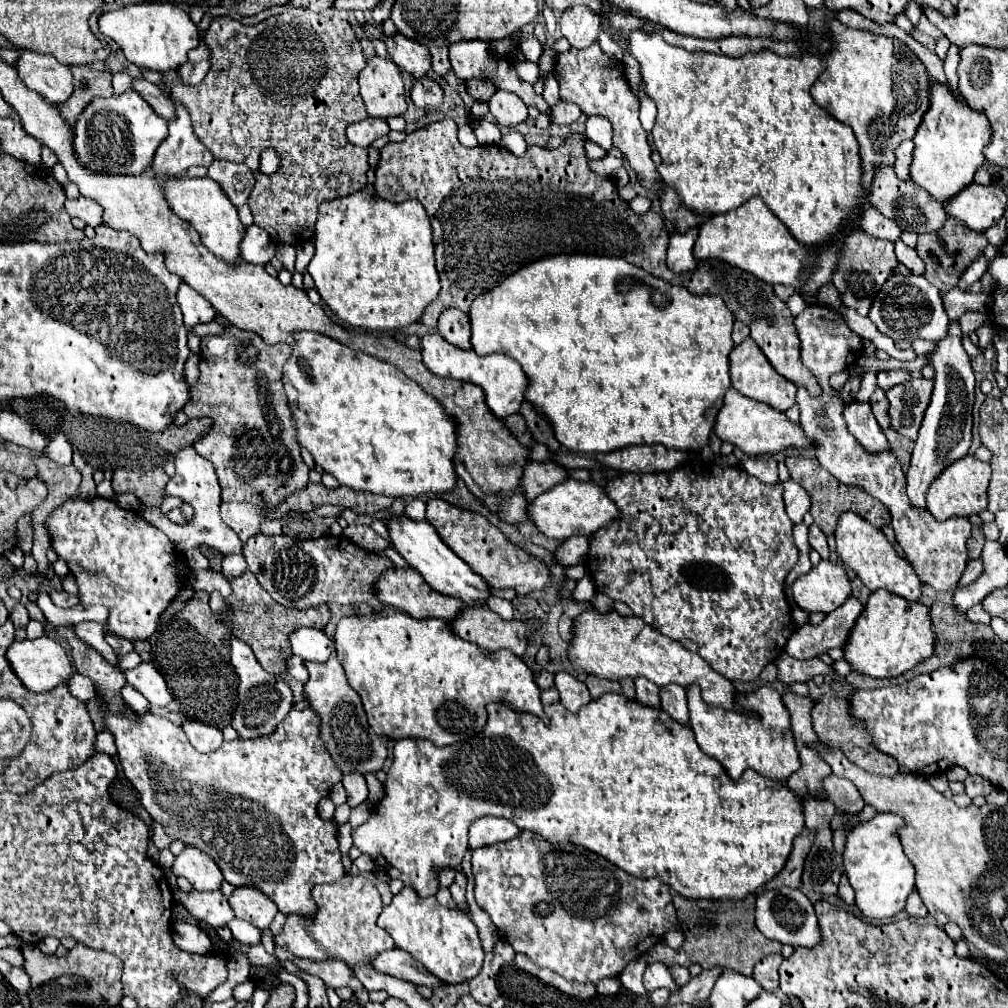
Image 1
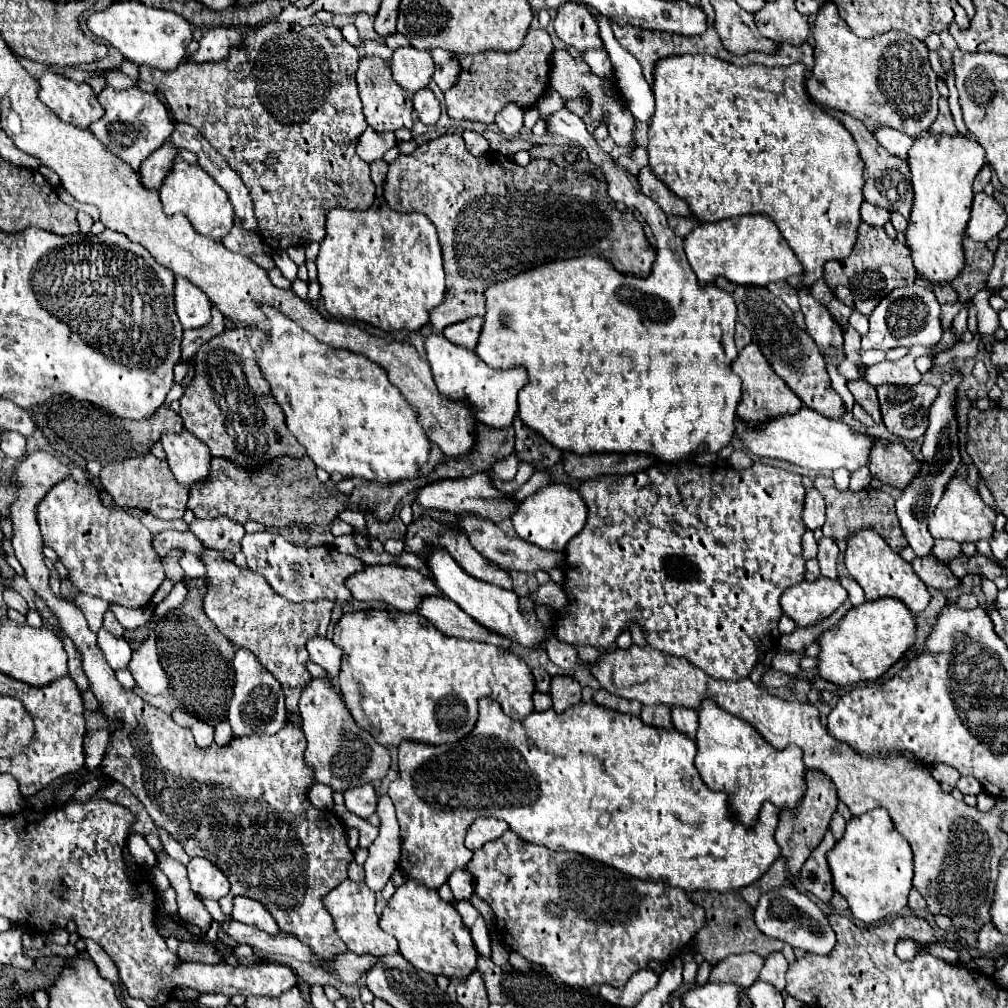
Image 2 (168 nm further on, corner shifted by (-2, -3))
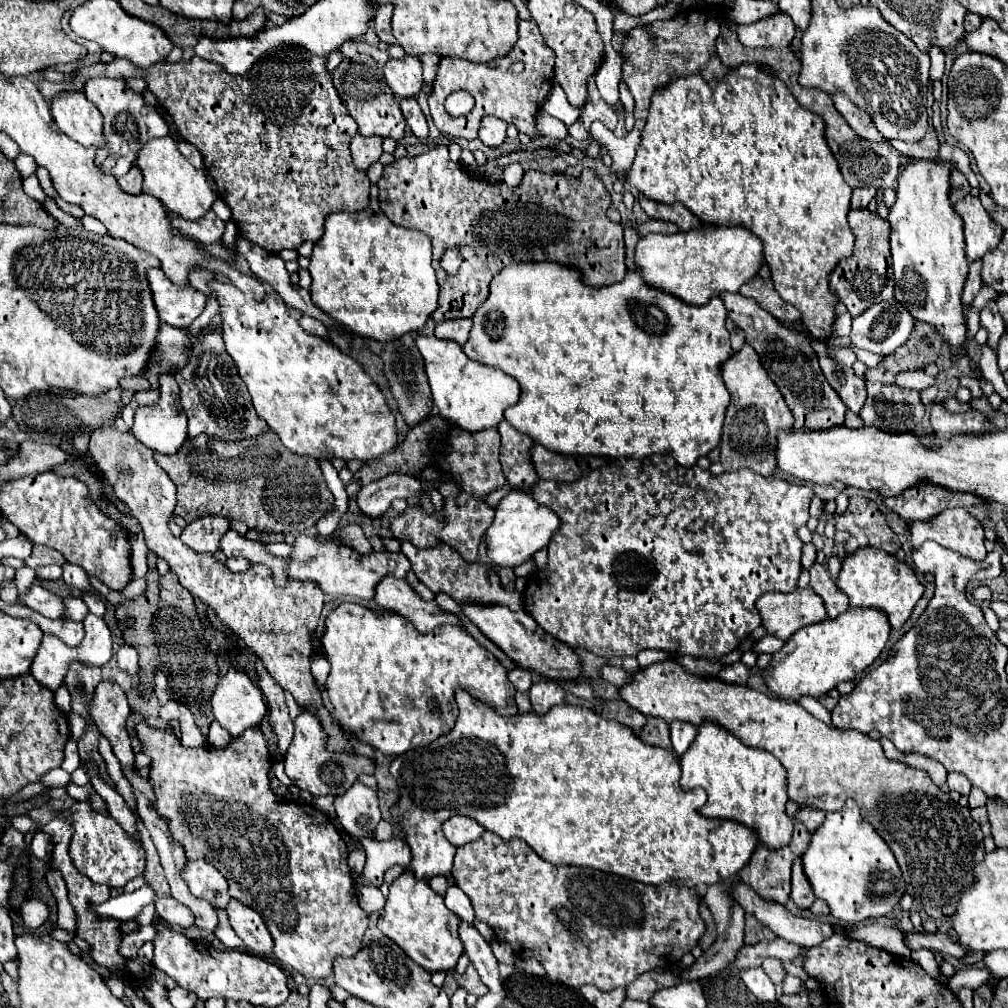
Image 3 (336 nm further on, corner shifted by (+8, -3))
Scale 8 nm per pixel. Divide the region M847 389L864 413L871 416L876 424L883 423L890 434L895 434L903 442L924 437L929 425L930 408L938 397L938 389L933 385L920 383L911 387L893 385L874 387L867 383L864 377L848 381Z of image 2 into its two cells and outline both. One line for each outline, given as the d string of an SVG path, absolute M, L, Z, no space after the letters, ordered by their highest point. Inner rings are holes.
M864 377L856 378L847 382L848 392L854 396L856 405L862 407L862 411L871 416L876 424L882 423L880 405L876 387L867 383Z
M920 383L914 386L881 385L876 387L882 423L890 434L895 434L903 442L918 440L925 435L929 425L929 412L938 397L938 389L929 384Z

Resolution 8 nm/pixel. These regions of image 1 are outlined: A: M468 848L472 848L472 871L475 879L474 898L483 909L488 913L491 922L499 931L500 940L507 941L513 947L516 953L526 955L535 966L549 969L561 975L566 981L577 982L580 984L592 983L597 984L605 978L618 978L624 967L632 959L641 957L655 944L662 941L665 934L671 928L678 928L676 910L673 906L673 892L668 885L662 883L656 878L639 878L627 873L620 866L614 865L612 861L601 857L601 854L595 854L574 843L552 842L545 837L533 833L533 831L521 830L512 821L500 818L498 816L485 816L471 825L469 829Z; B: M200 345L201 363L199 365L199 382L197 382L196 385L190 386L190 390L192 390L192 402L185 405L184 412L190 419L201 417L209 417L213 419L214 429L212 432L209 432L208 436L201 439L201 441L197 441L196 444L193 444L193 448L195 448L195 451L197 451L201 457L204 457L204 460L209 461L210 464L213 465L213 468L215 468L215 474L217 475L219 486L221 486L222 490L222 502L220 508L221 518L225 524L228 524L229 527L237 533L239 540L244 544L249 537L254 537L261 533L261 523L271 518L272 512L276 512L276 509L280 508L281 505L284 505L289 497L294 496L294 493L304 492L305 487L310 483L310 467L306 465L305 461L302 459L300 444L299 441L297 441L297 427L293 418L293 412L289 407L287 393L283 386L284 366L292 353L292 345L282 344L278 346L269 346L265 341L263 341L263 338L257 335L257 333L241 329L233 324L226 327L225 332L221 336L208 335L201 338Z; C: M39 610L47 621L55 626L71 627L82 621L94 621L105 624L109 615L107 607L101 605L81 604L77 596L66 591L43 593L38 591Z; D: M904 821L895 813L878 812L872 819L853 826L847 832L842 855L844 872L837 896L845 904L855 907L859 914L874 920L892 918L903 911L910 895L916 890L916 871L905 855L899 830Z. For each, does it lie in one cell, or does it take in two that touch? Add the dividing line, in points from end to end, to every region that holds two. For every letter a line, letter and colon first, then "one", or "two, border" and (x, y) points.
A: two, border (521, 830), (517, 836), (508, 840), (477, 846), (473, 850)
B: one
C: two, border (48, 593), (50, 598), (60, 607), (70, 607), (80, 602)
D: two, border (843, 872), (846, 874), (847, 880), (854, 891), (854, 906)

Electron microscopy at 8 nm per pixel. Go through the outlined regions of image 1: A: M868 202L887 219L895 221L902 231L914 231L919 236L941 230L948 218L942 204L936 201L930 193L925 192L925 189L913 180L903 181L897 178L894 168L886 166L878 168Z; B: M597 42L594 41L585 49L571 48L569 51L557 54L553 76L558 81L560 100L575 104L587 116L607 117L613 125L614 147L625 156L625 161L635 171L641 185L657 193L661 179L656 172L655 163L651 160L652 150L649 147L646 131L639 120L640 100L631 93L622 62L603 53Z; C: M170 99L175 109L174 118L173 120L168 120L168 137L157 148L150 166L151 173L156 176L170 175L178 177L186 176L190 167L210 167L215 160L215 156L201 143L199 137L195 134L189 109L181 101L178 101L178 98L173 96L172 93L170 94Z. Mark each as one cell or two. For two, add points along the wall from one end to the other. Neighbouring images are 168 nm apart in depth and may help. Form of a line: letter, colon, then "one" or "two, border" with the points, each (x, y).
A: one
B: one
C: one

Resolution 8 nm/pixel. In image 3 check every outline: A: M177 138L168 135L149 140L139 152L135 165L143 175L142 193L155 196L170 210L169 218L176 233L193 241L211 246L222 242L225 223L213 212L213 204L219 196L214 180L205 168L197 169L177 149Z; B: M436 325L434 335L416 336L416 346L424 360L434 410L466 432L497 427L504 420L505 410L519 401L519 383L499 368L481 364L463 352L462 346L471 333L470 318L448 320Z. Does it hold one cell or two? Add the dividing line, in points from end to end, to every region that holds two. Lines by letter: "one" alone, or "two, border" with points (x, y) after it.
A: two, border (211, 208), (199, 219), (195, 220), (185, 219), (175, 212), (170, 213)
B: two, border (434, 334), (436, 337), (451, 339), (461, 346)

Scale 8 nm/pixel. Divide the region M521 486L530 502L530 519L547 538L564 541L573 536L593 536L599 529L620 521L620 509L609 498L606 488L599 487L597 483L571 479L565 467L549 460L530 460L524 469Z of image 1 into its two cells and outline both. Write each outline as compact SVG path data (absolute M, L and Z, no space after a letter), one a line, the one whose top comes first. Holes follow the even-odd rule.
M530 460L524 469L522 491L530 502L568 479L570 479L569 473L565 467L551 463L549 460L544 462Z
M571 478L530 501L528 511L531 521L540 533L547 538L563 541L573 536L593 536L599 529L608 528L608 525L620 521L621 518L620 509L609 498L606 488L599 487L597 483Z

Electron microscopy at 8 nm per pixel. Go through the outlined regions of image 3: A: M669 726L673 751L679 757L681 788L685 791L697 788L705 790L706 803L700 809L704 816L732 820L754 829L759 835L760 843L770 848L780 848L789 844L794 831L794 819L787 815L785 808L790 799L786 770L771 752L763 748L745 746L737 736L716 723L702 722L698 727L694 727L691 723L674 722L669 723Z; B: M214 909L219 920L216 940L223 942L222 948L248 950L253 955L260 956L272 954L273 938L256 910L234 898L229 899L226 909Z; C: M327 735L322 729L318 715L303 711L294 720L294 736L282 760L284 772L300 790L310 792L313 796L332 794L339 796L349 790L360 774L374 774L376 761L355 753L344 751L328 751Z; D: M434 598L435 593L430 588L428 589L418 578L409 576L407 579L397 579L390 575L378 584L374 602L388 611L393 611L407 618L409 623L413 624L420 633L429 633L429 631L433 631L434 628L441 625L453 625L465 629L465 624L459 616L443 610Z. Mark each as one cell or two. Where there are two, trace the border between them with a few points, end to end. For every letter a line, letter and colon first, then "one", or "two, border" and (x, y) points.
A: two, border (697, 727), (690, 746), (680, 757)
B: two, border (226, 909), (230, 927), (247, 949)
C: one
D: two, border (407, 579), (408, 583), (424, 599), (433, 599)

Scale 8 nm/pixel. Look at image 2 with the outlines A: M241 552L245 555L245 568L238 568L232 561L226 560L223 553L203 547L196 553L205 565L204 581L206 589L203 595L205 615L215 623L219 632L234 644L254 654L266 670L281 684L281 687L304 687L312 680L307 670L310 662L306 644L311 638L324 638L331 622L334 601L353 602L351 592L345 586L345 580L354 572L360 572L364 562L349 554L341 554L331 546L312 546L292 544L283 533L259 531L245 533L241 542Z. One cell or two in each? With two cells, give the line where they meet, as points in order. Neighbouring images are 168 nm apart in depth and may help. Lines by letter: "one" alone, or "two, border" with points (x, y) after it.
A: two, border (245, 565), (259, 573), (277, 593), (286, 599), (303, 601), (327, 598), (333, 601)

